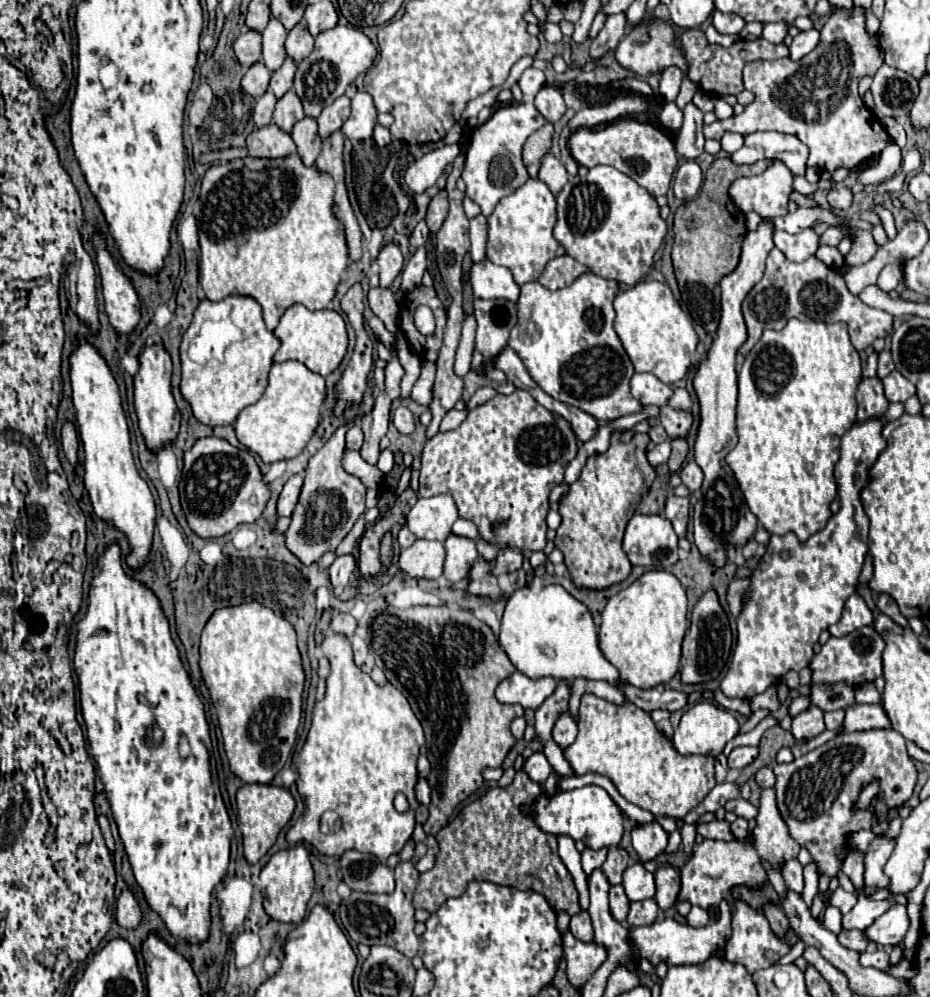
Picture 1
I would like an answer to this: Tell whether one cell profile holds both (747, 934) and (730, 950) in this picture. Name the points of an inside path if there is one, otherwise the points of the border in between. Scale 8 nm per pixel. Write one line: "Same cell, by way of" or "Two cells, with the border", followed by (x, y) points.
Same cell, by way of (738, 944)

